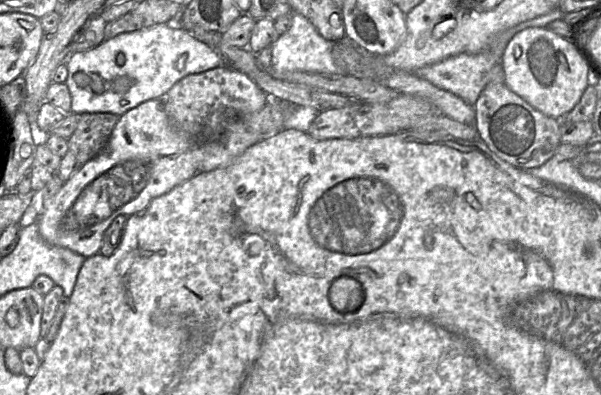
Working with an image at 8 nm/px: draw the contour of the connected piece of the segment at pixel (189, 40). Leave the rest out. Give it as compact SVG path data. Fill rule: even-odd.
M164 23L121 33L109 40L104 40L92 49L71 54L68 56L66 65L68 77L65 83L71 94L72 113L113 113L120 117L147 100L164 98L170 88L185 76L219 67L224 65L224 62L215 50L196 39L190 32L176 24ZM77 72L88 74L91 77L91 83L85 87L78 86L75 82Z

